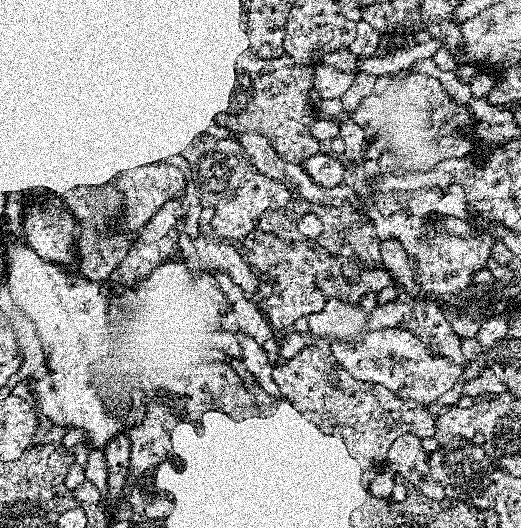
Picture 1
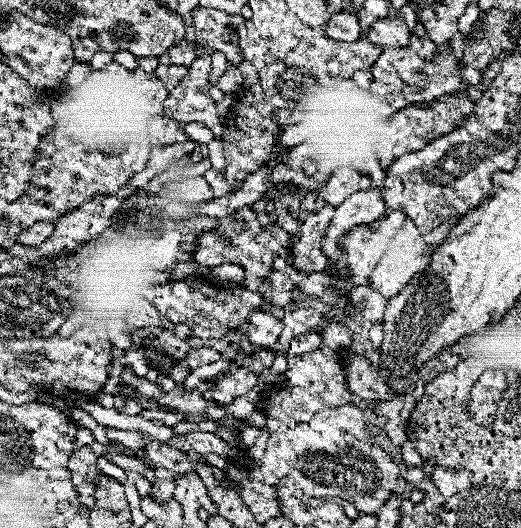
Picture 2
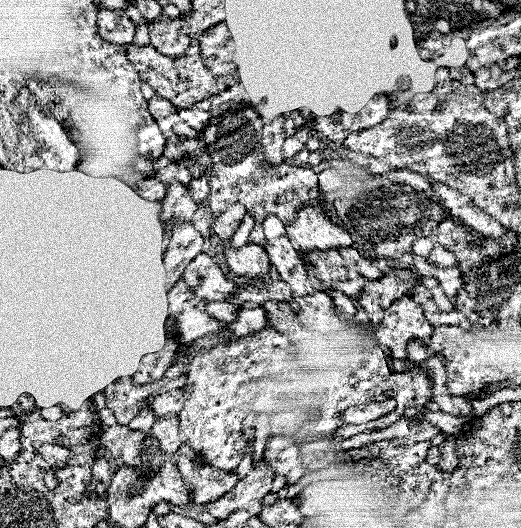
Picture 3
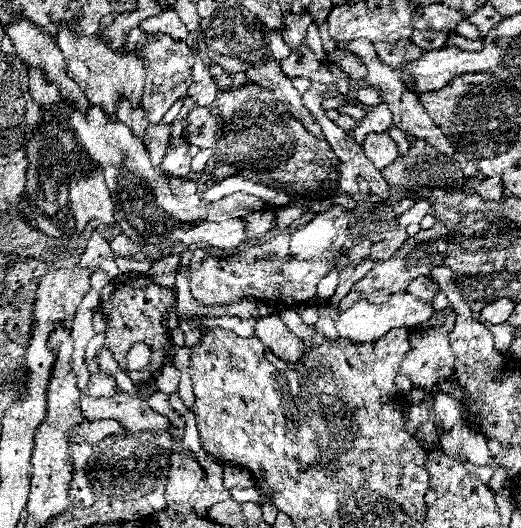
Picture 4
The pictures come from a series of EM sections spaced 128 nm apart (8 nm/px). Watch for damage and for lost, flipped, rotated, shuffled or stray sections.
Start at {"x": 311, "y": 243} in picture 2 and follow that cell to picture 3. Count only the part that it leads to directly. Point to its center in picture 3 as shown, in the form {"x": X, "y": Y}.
{"x": 199, "y": 186}

